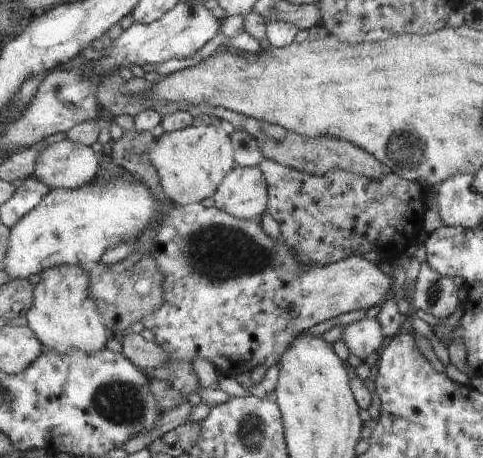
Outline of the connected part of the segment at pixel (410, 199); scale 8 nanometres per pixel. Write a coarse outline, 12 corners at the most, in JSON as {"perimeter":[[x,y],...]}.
{"perimeter":[[263,159],[267,214],[304,263],[384,270],[419,244],[424,185]]}

